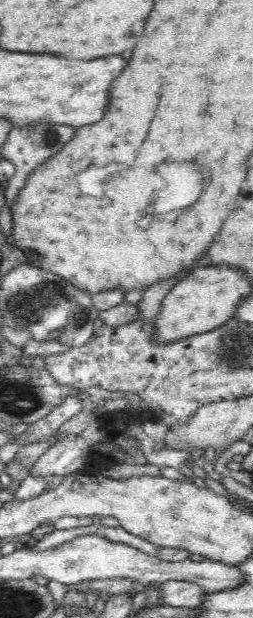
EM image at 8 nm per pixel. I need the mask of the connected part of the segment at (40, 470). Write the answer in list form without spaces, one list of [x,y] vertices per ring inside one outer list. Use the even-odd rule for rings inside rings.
[[[66,433],[64,440],[59,440],[56,446],[51,446],[48,452],[44,452],[30,473],[48,480],[55,474],[66,476],[82,470],[88,457],[89,445],[86,440],[82,436]]]

